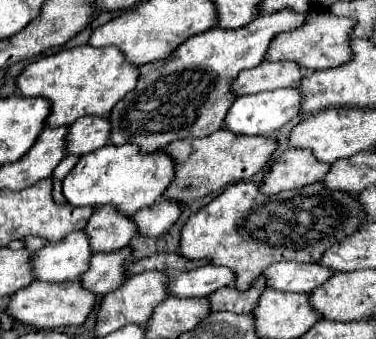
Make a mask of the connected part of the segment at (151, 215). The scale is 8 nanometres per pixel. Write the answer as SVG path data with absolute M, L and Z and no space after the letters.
M163 199L161 203L155 203L147 209L141 209L139 213L135 213L133 221L139 223L139 233L141 235L159 237L159 235L167 233L177 223L183 209L185 209L183 203Z

